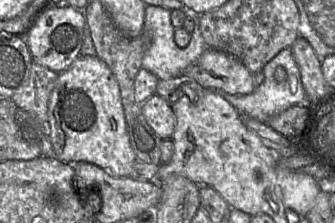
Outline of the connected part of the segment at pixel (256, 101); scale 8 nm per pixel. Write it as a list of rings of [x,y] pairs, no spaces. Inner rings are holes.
[[[290,47],[280,51],[264,66],[262,72],[264,75],[264,81],[250,94],[230,95],[221,91],[217,92],[220,92],[221,95],[242,114],[242,116],[249,116],[263,123],[267,123],[271,117],[289,107],[307,101],[307,95],[301,80],[301,73]],[[278,67],[284,67],[288,74],[287,80],[283,83],[278,83],[274,77],[275,70]]]

